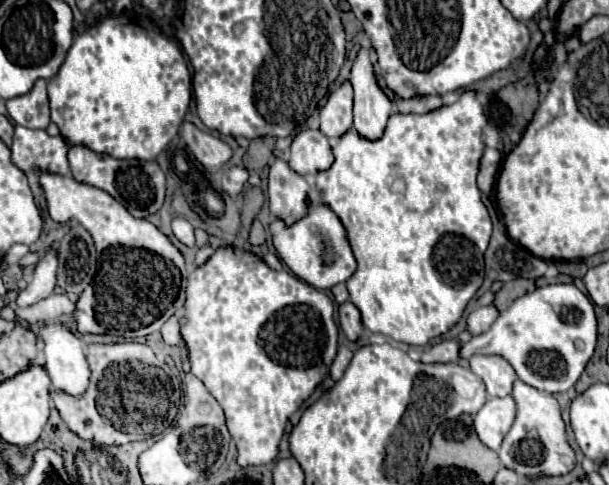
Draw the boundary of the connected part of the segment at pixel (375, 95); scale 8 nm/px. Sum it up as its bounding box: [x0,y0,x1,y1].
[350,47,392,141]

